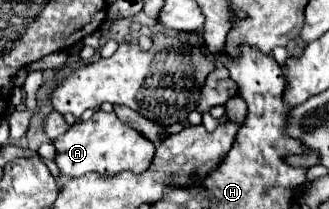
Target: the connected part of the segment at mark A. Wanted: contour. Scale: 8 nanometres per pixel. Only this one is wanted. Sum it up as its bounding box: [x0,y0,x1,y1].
[53,110,155,176]

